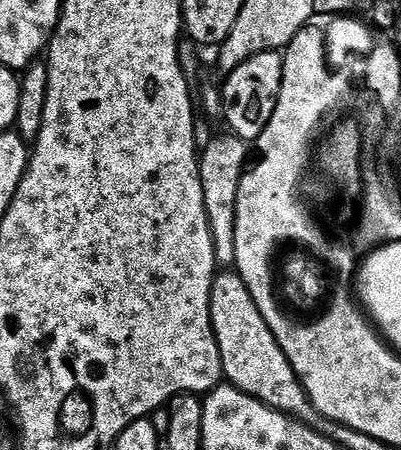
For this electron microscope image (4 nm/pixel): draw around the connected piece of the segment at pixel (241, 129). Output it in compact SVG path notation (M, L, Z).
M275 51L249 57L230 70L225 85L222 84L223 119L227 121L227 129L246 143L257 141L273 115L282 85L283 56L282 52Z

